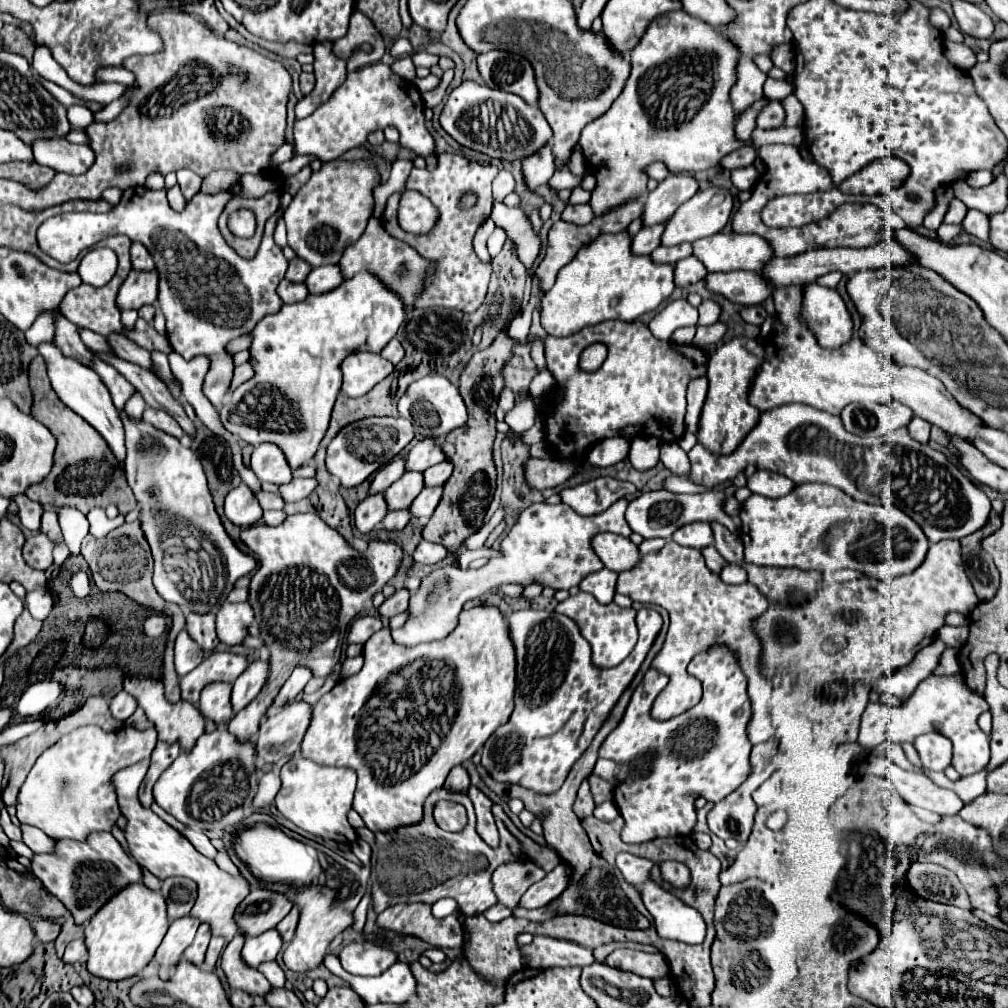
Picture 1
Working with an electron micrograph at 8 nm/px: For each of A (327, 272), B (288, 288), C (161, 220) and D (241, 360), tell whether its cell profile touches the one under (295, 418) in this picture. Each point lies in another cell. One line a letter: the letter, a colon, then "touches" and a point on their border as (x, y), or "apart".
A: touches (327, 291)
B: touches (296, 302)
C: touches (263, 316)
D: touches (252, 372)

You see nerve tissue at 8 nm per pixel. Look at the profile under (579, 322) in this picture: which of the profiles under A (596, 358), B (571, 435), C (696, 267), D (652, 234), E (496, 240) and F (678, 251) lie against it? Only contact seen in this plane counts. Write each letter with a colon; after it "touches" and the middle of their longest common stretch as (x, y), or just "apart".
A: apart
B: touches (593, 325)
C: touches (672, 276)
D: touches (634, 252)
E: apart
F: touches (659, 263)

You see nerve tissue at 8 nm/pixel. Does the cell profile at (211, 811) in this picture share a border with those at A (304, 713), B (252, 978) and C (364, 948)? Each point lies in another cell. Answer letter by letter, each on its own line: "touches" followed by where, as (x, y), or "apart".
A: touches (256, 751)
B: apart
C: apart

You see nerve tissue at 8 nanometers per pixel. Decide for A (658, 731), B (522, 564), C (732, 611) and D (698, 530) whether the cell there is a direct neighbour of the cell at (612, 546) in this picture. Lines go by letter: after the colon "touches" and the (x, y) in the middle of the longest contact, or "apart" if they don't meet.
A: apart
B: touches (600, 533)
C: touches (631, 568)
D: apart

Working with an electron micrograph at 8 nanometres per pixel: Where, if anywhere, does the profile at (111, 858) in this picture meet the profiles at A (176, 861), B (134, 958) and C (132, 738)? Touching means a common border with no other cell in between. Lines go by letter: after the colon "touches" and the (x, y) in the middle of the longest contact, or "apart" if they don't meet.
A: touches (135, 859)
B: touches (111, 896)
C: touches (84, 839)

